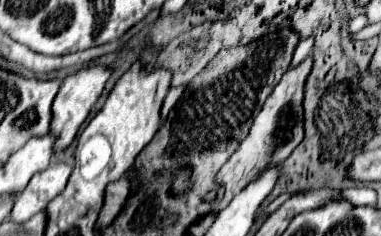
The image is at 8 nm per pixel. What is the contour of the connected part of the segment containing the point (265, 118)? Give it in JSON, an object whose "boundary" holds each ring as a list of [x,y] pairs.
{"boundary":[[[308,55],[298,67],[290,67],[282,75],[280,83],[274,87],[272,95],[266,99],[262,111],[254,119],[248,137],[238,147],[238,151],[228,159],[228,165],[220,169],[216,183],[224,187],[224,197],[214,203],[210,213],[218,213],[224,205],[228,205],[228,201],[232,201],[236,193],[244,189],[244,185],[248,185],[248,181],[252,181],[252,177],[256,177],[256,173],[260,173],[260,169],[286,161],[290,153],[302,143],[304,139],[304,109],[302,109],[304,81],[308,79],[310,71],[312,71],[312,57]]]}

